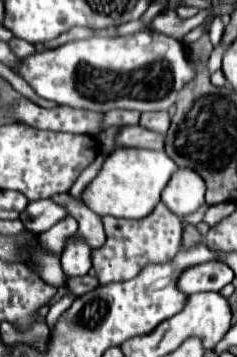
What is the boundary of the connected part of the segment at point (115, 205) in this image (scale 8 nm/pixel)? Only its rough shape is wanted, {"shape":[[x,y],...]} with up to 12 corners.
{"shape":[[115,149],[87,185],[97,215],[143,219],[177,165]]}

